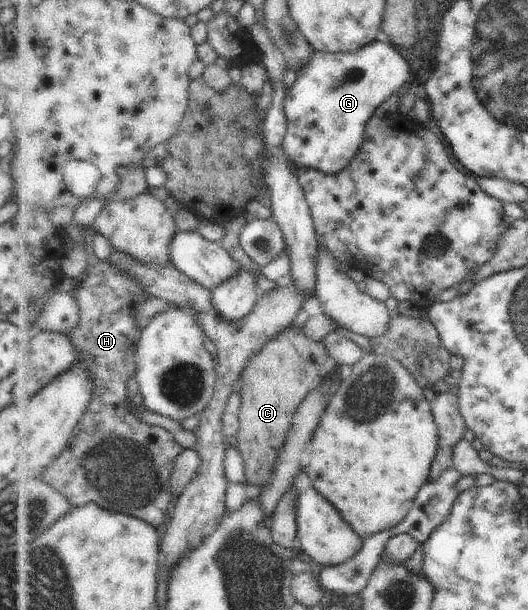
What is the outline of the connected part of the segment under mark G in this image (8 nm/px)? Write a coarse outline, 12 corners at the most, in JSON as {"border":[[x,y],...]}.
{"border":[[377,40],[317,51],[289,88],[282,147],[341,174],[377,110],[413,82]]}

